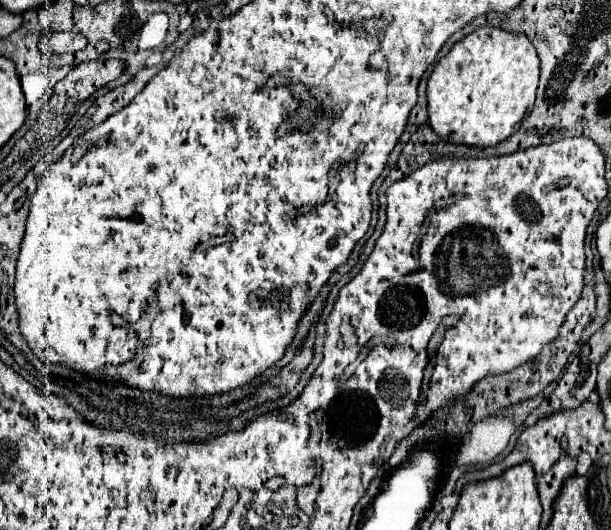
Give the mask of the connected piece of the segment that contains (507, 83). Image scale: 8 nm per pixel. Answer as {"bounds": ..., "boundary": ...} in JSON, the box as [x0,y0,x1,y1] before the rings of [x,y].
{"bounds":[427,27,539,147],"boundary":[[[481,27],[441,57],[427,81],[429,127],[447,143],[493,147],[531,113],[539,81],[539,57],[525,35]]]}

